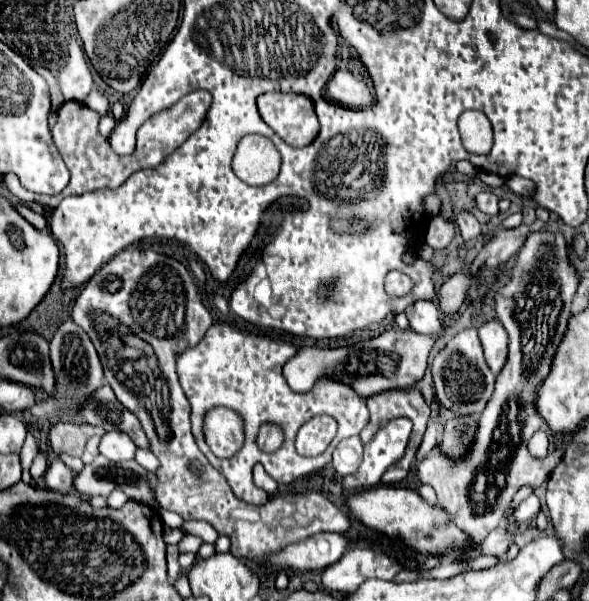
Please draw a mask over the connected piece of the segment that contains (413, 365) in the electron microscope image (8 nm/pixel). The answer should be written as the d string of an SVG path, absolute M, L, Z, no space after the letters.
M385 331L377 339L357 343L353 347L339 347L339 349L317 349L317 347L303 347L297 355L293 355L285 367L283 377L287 379L293 391L305 393L315 385L315 381L323 375L339 377L339 381L347 381L361 397L371 397L383 393L387 389L407 389L419 383L427 369L429 351L435 339L429 335L419 335L415 331Z

